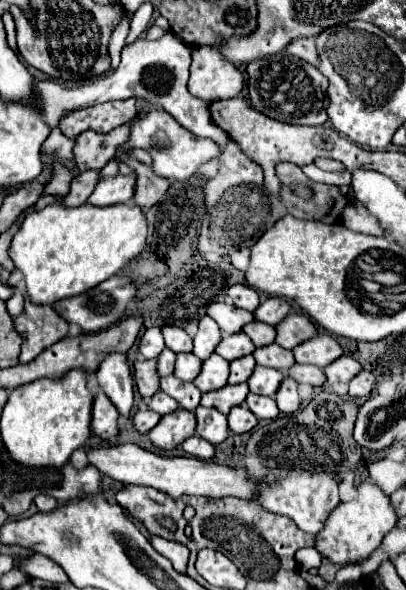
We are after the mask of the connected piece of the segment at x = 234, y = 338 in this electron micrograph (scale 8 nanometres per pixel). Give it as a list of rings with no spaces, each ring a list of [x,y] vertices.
[[[242,331],[240,333],[234,333],[234,335],[222,335],[222,341],[218,343],[216,347],[216,353],[220,357],[224,357],[226,361],[232,361],[232,359],[238,359],[238,357],[244,357],[248,353],[252,353],[256,347],[254,343],[248,339],[248,335],[244,335]]]

